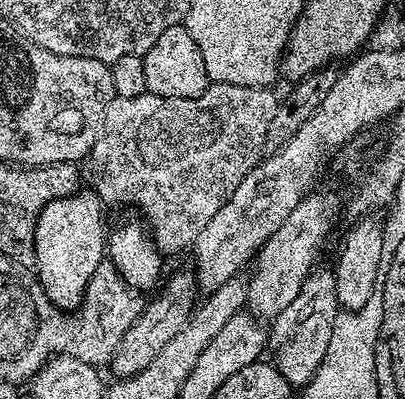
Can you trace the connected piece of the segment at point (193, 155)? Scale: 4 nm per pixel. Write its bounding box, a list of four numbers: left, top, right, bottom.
[88,83,280,257]

